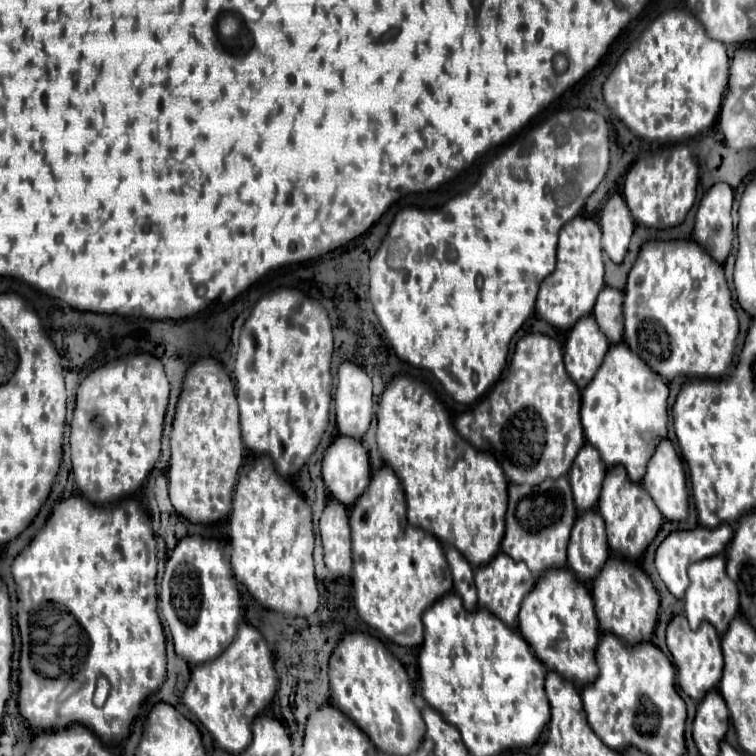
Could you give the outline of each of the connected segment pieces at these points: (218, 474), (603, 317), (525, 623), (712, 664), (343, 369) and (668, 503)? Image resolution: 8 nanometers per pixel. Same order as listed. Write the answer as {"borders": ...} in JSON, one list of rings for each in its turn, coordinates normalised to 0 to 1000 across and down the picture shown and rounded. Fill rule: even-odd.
{"borders":[[[[265,475],[249,488],[233,536],[225,591],[222,639],[230,676],[251,692],[286,692],[302,684],[323,607],[323,586],[317,578],[310,504],[299,496],[294,480]]],[[[799,380],[791,390],[791,398],[786,403],[786,422],[794,433],[794,438],[802,443],[802,448],[812,456],[825,448],[825,422],[823,422],[823,385]]],[[[728,753],[709,769],[688,803],[685,835],[722,885],[735,888],[743,898],[759,903],[759,909],[772,911],[791,898],[788,856],[794,848],[794,829],[786,813],[786,795],[778,779],[759,766],[754,753]]],[[[892,816],[881,832],[881,853],[884,861],[889,866],[892,882],[894,882],[894,898],[897,898],[897,909],[918,927],[929,927],[934,917],[950,911],[952,896],[955,896],[955,882],[958,882],[958,872],[955,872],[955,858],[952,858],[952,843],[944,835],[944,829],[939,824],[929,824],[929,829],[923,835],[915,835],[907,824],[907,816]]],[[[455,478],[447,488],[444,560],[450,575],[479,581],[492,560],[492,504],[481,488]]],[[[881,581],[870,589],[857,612],[852,647],[865,660],[878,689],[907,689],[910,684],[910,647],[902,610],[897,607],[889,586]]]]}

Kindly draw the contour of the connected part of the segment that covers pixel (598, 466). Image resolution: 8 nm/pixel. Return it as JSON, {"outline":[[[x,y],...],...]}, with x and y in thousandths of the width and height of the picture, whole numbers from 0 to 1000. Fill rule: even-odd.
{"outline":[[[778,586],[762,602],[757,620],[751,626],[762,676],[783,676],[791,668],[796,636],[802,631],[802,618],[796,618],[796,607],[791,607],[791,597]]]}

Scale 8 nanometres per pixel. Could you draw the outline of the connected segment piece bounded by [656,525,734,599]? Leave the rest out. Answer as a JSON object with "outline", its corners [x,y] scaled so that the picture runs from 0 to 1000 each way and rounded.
{"outline":[[[952,694],[947,700],[923,697],[918,702],[894,702],[894,705],[886,705],[881,710],[881,716],[868,729],[868,755],[870,755],[873,766],[878,769],[878,774],[884,776],[884,782],[894,792],[902,792],[905,784],[907,784],[907,776],[913,771],[910,769],[910,747],[918,745],[918,742],[929,742],[929,739],[944,737],[944,734],[955,734],[960,721],[966,718],[968,708],[971,708],[971,700],[966,694]]]}

